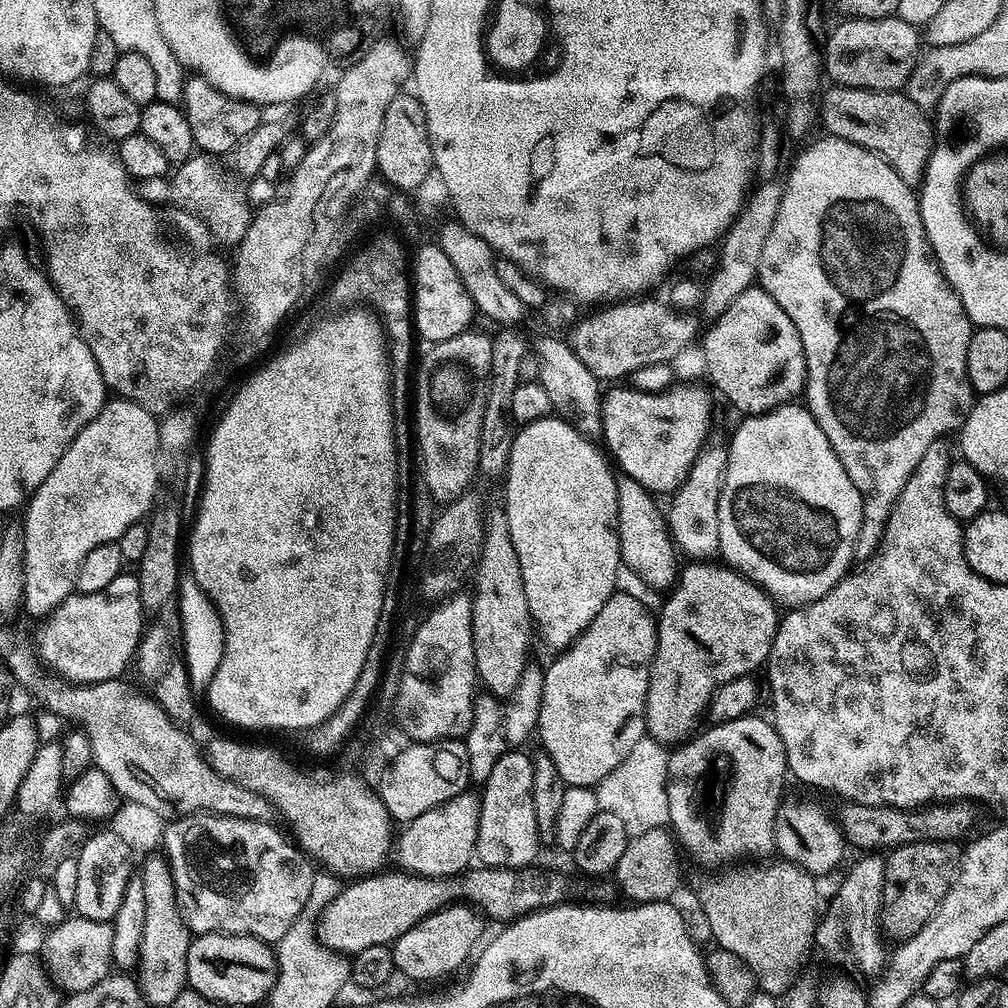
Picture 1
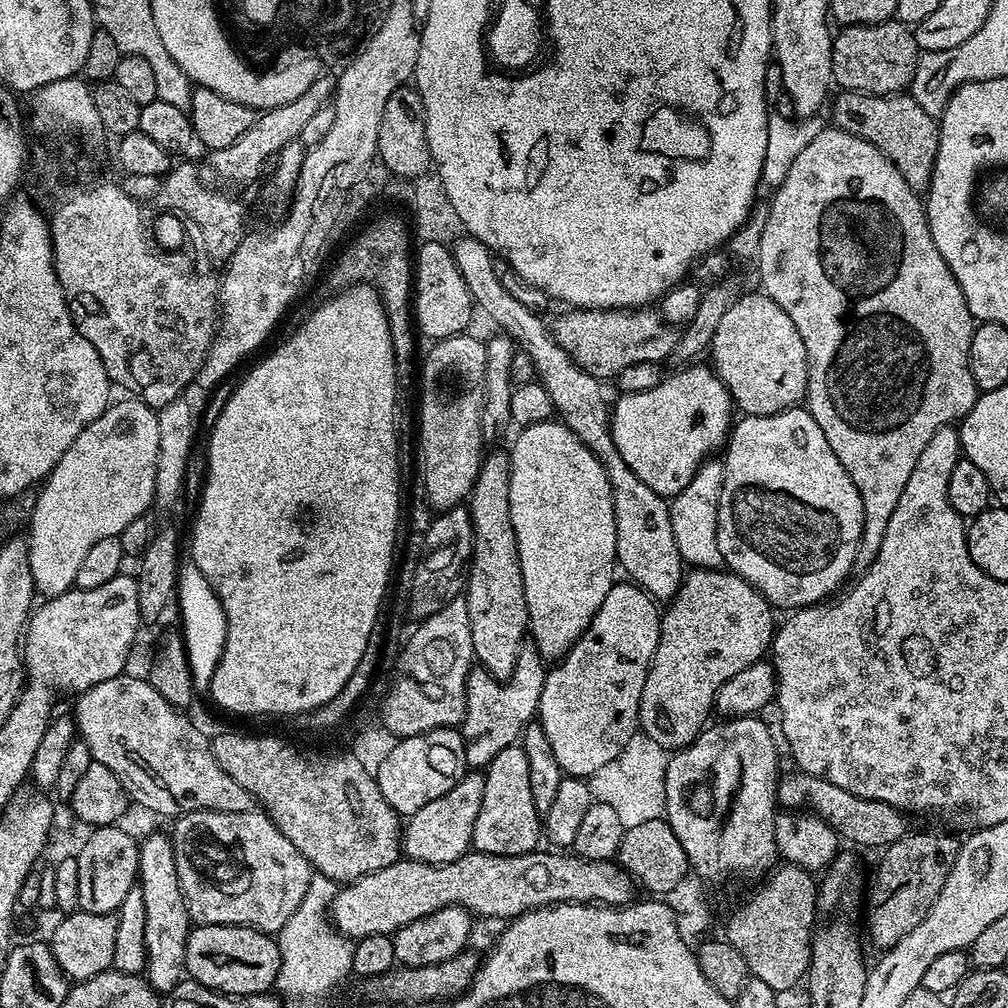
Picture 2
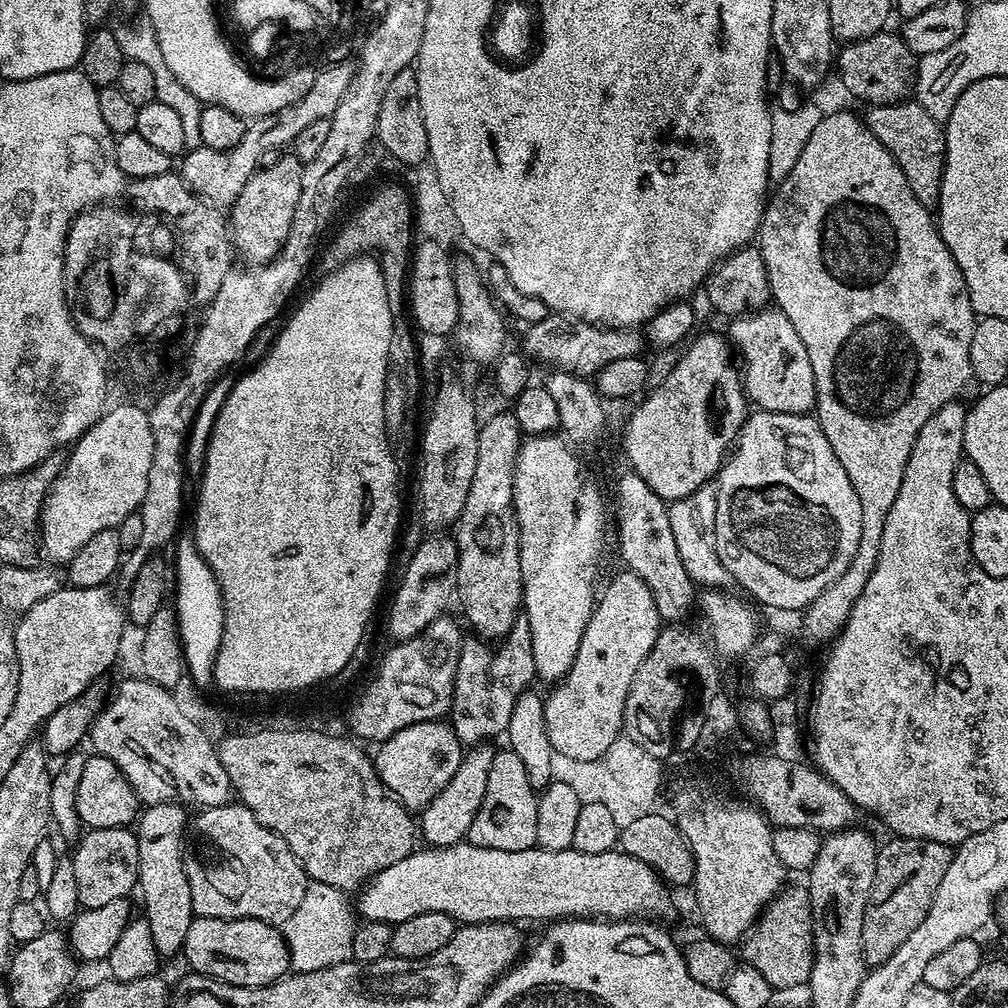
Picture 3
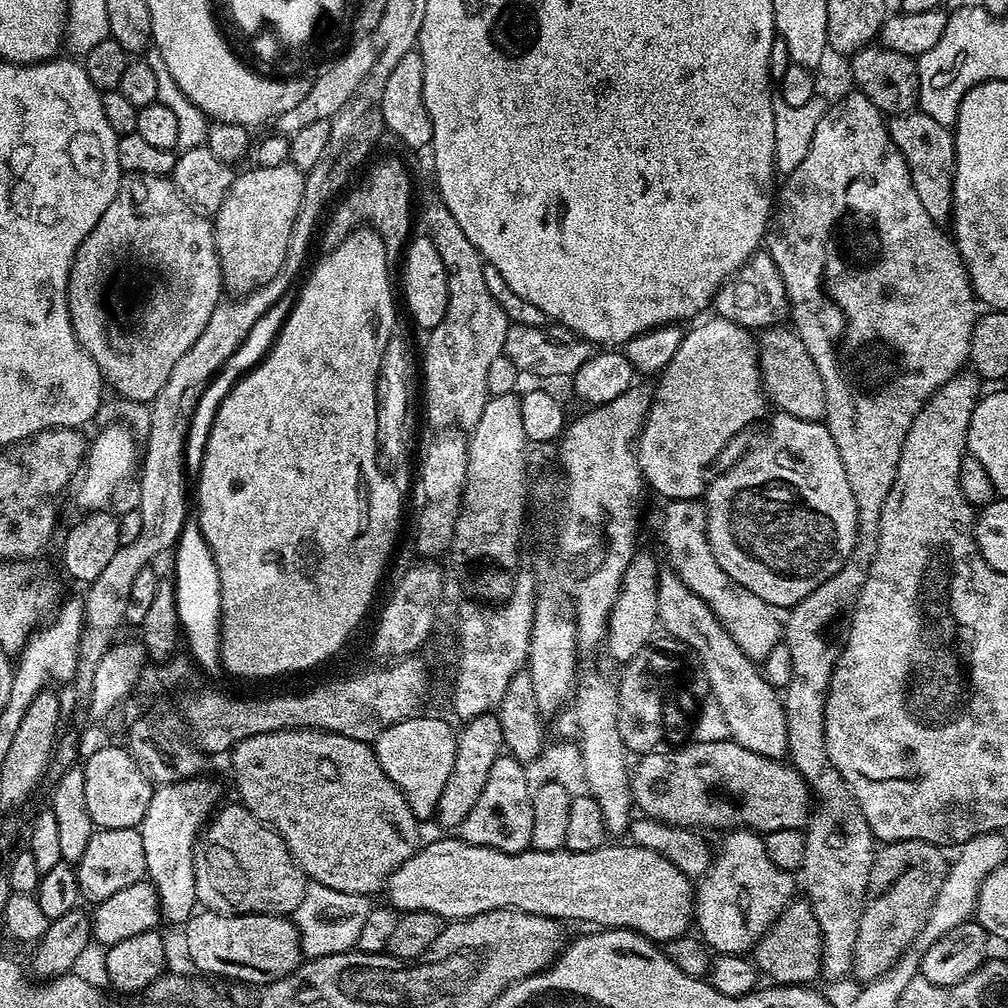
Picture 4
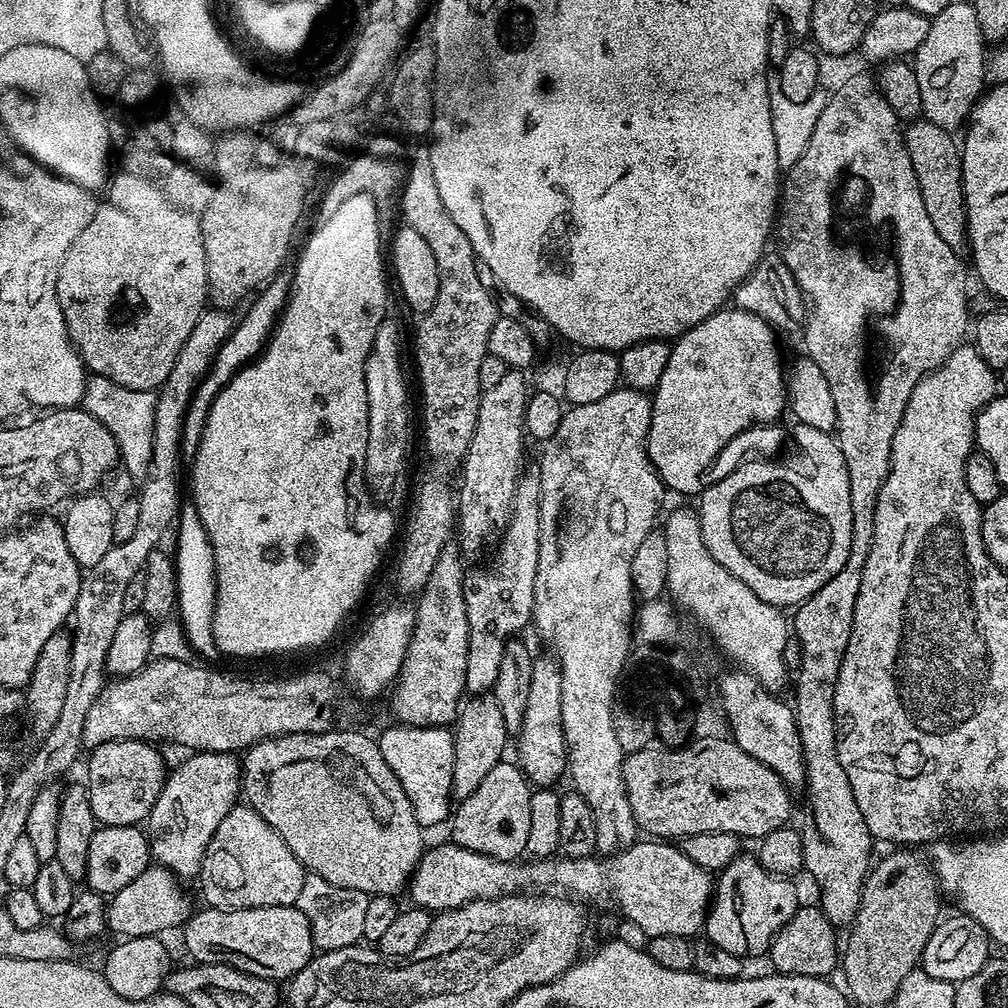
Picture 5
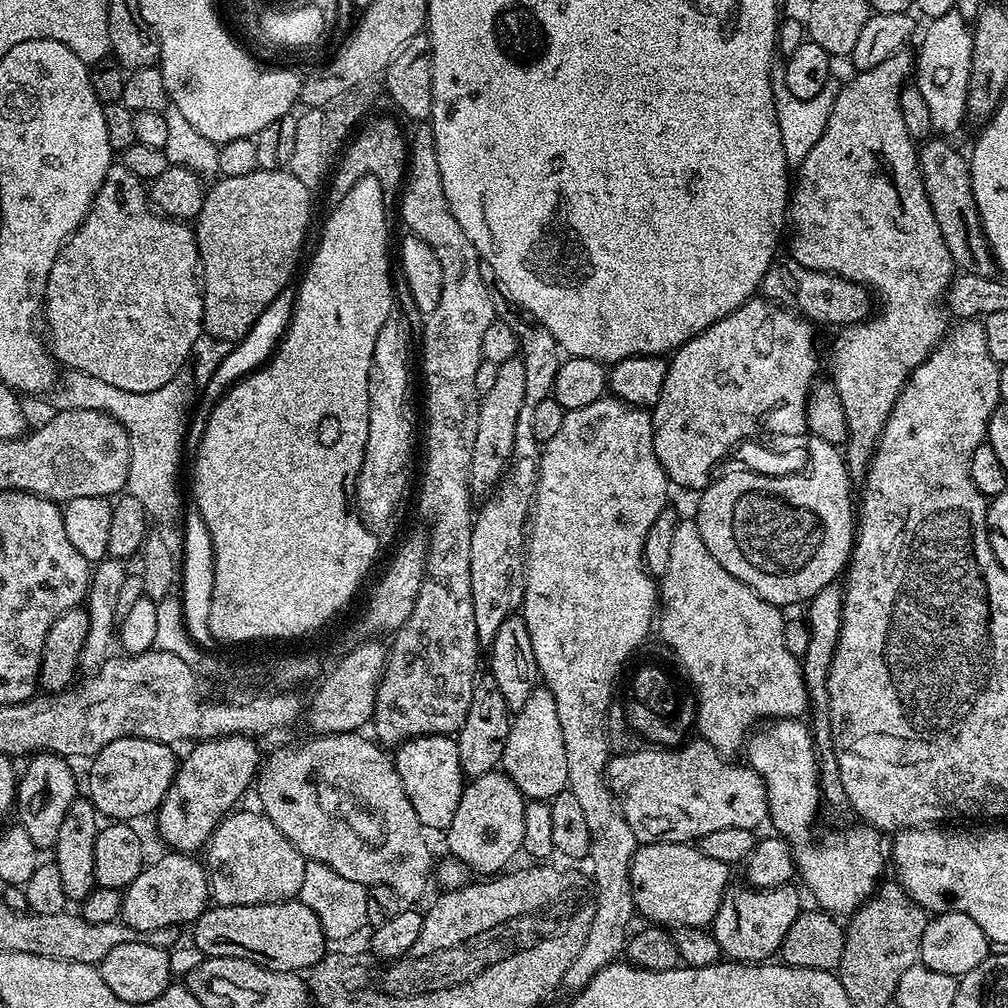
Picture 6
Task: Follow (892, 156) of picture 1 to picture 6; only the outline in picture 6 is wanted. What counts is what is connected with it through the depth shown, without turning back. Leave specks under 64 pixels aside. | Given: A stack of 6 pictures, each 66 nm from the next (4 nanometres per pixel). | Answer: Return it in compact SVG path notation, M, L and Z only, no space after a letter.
M932 138L921 143L918 148L920 157L920 173L924 179L924 189L930 202L930 210L934 210L934 222L938 222L938 230L942 230L942 238L946 242L946 250L950 250L950 258L957 269L964 272L975 272L978 276L992 276L994 257L988 247L988 239L980 227L980 211L972 193L972 173L969 161L944 138Z

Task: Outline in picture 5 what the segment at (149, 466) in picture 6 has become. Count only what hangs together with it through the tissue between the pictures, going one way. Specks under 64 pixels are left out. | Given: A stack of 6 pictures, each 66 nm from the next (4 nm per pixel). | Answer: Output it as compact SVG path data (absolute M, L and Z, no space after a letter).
M92 376L85 383L82 407L102 426L110 430L120 448L120 460L128 467L132 476L147 477L148 467L152 464L154 428L156 426L157 397L150 392L131 392L101 376Z

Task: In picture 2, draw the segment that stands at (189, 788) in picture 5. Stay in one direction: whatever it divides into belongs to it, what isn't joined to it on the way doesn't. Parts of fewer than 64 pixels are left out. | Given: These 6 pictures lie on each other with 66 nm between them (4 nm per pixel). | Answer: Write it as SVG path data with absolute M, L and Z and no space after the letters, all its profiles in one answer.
M163 830L152 832L139 841L140 874L138 887L142 890L142 902L146 902L146 979L158 994L167 994L185 979L186 942L190 921L186 902L178 882L178 866L174 862L172 841Z

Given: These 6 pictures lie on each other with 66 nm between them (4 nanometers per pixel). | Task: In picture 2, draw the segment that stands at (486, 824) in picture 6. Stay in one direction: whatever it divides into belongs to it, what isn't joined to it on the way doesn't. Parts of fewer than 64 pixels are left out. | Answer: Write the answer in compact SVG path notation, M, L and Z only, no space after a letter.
M519 743L512 744L499 754L494 754L494 758L489 762L484 772L484 793L482 794L482 810L478 810L478 822L474 822L474 834L472 835L472 848L478 852L485 852L491 856L522 856L527 852L537 851L536 844L542 840L542 816L534 806L534 794L530 794L530 762L526 762L526 754Z

